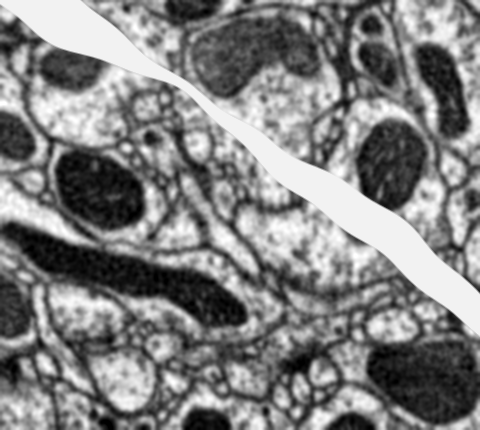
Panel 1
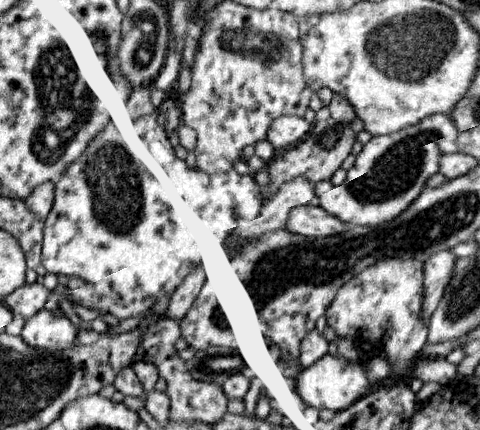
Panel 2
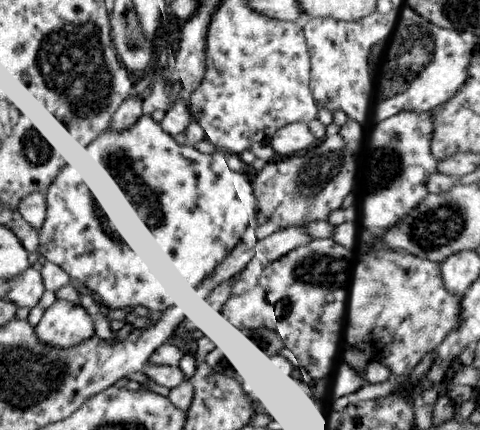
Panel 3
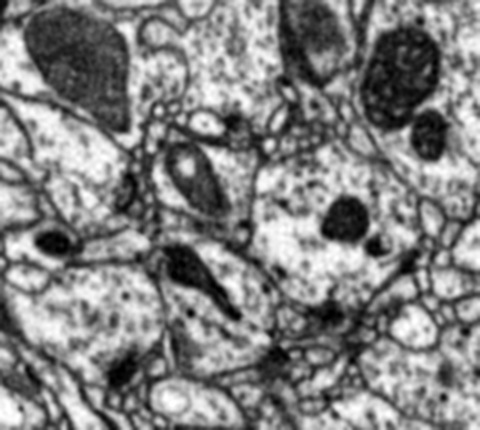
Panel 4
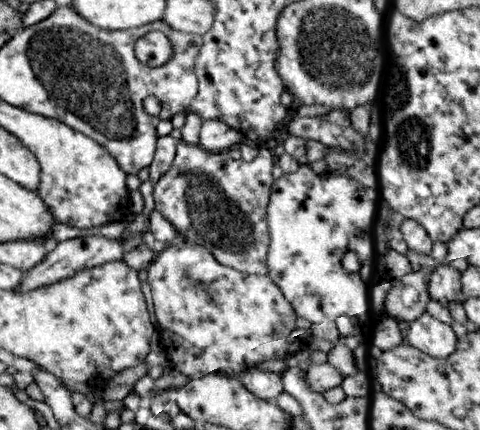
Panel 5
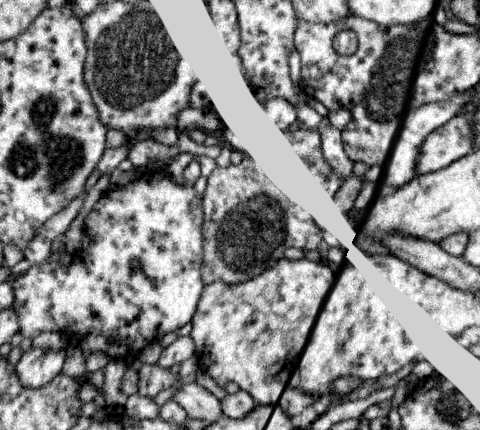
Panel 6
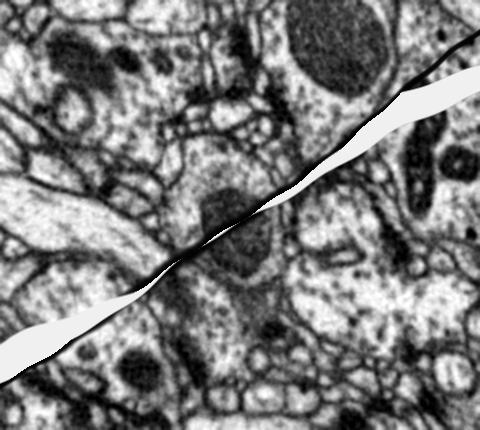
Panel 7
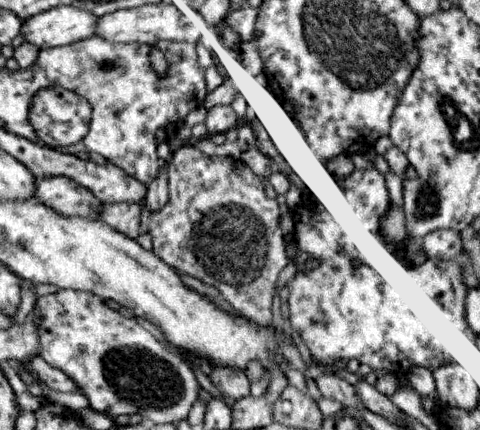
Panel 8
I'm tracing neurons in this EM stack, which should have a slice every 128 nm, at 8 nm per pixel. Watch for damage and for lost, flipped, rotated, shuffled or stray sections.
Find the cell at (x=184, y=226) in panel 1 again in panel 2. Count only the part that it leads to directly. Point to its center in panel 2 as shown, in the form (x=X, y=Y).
(x=310, y=222)

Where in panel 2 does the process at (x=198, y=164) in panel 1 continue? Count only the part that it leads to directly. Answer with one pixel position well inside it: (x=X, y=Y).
(x=286, y=132)

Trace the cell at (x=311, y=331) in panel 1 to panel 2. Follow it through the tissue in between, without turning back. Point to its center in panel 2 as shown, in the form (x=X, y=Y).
(x=191, y=401)

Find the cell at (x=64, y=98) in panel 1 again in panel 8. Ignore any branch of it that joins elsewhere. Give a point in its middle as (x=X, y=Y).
(x=134, y=113)

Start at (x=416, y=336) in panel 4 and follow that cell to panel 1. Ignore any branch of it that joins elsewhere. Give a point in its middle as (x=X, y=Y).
(x=390, y=324)

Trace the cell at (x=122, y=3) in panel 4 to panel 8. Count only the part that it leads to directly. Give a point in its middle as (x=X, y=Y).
(x=59, y=26)

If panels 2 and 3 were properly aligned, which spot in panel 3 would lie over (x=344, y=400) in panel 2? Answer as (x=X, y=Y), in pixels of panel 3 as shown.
(x=352, y=390)

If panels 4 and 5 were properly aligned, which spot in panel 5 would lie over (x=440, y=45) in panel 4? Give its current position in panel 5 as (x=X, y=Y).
(x=417, y=57)

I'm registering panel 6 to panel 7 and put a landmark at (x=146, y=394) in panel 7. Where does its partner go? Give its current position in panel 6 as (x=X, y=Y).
(x=308, y=405)

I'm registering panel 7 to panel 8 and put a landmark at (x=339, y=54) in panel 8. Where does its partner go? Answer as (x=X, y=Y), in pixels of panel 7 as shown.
(x=326, y=56)

